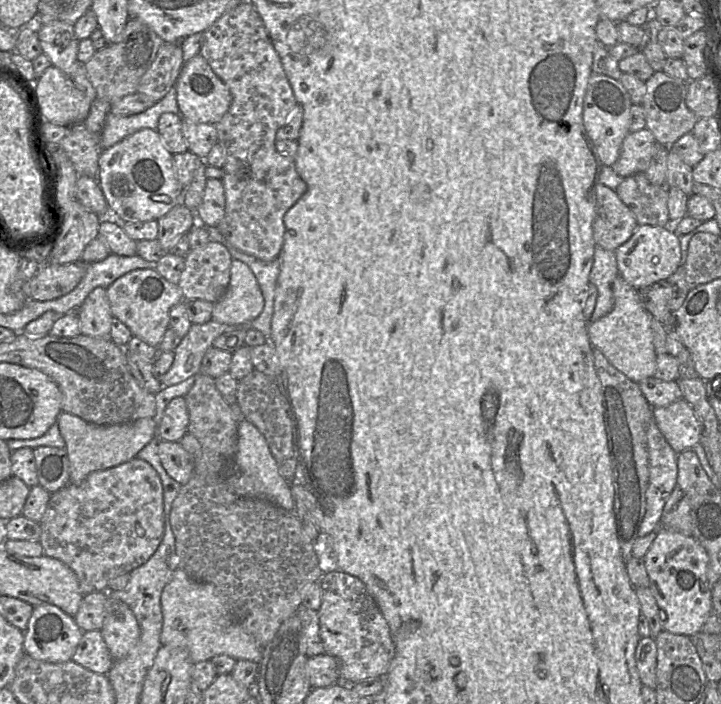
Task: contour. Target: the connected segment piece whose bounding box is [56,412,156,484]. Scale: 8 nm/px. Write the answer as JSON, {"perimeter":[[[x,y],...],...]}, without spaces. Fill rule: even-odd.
{"perimeter":[[[61,412],[56,423],[65,441],[71,484],[80,484],[94,471],[106,470],[135,458],[156,434],[156,422],[152,418],[119,425],[96,425],[73,414]]]}

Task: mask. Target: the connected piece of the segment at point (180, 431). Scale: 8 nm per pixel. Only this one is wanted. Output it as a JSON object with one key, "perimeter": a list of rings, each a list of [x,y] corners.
{"perimeter":[[[184,397],[172,399],[166,406],[158,427],[160,440],[179,442],[188,433],[189,415]]]}

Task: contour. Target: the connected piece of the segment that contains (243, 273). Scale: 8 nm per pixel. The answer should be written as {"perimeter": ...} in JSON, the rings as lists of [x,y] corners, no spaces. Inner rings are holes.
{"perimeter":[[[233,259],[230,282],[224,296],[214,303],[212,320],[227,325],[247,324],[264,308],[257,279],[247,264]]]}

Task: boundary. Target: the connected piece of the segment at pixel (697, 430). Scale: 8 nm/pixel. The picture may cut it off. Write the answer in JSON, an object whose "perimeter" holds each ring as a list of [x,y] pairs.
{"perimeter":[[[680,399],[662,407],[653,407],[654,420],[667,442],[680,454],[700,443],[702,424],[691,405]]]}

